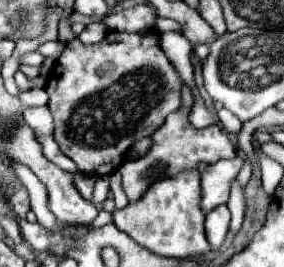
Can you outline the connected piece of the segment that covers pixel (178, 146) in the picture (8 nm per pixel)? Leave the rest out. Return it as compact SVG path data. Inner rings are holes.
M182 84L180 96L182 96L182 106L176 112L172 112L166 118L166 122L150 136L152 138L150 150L142 158L126 160L118 168L122 174L122 188L130 202L138 202L154 182L174 178L184 170L198 170L202 164L216 164L218 160L236 156L228 134L220 126L208 126L208 128L198 130L190 124L188 114L190 114L190 106L192 106L192 94L186 84Z

